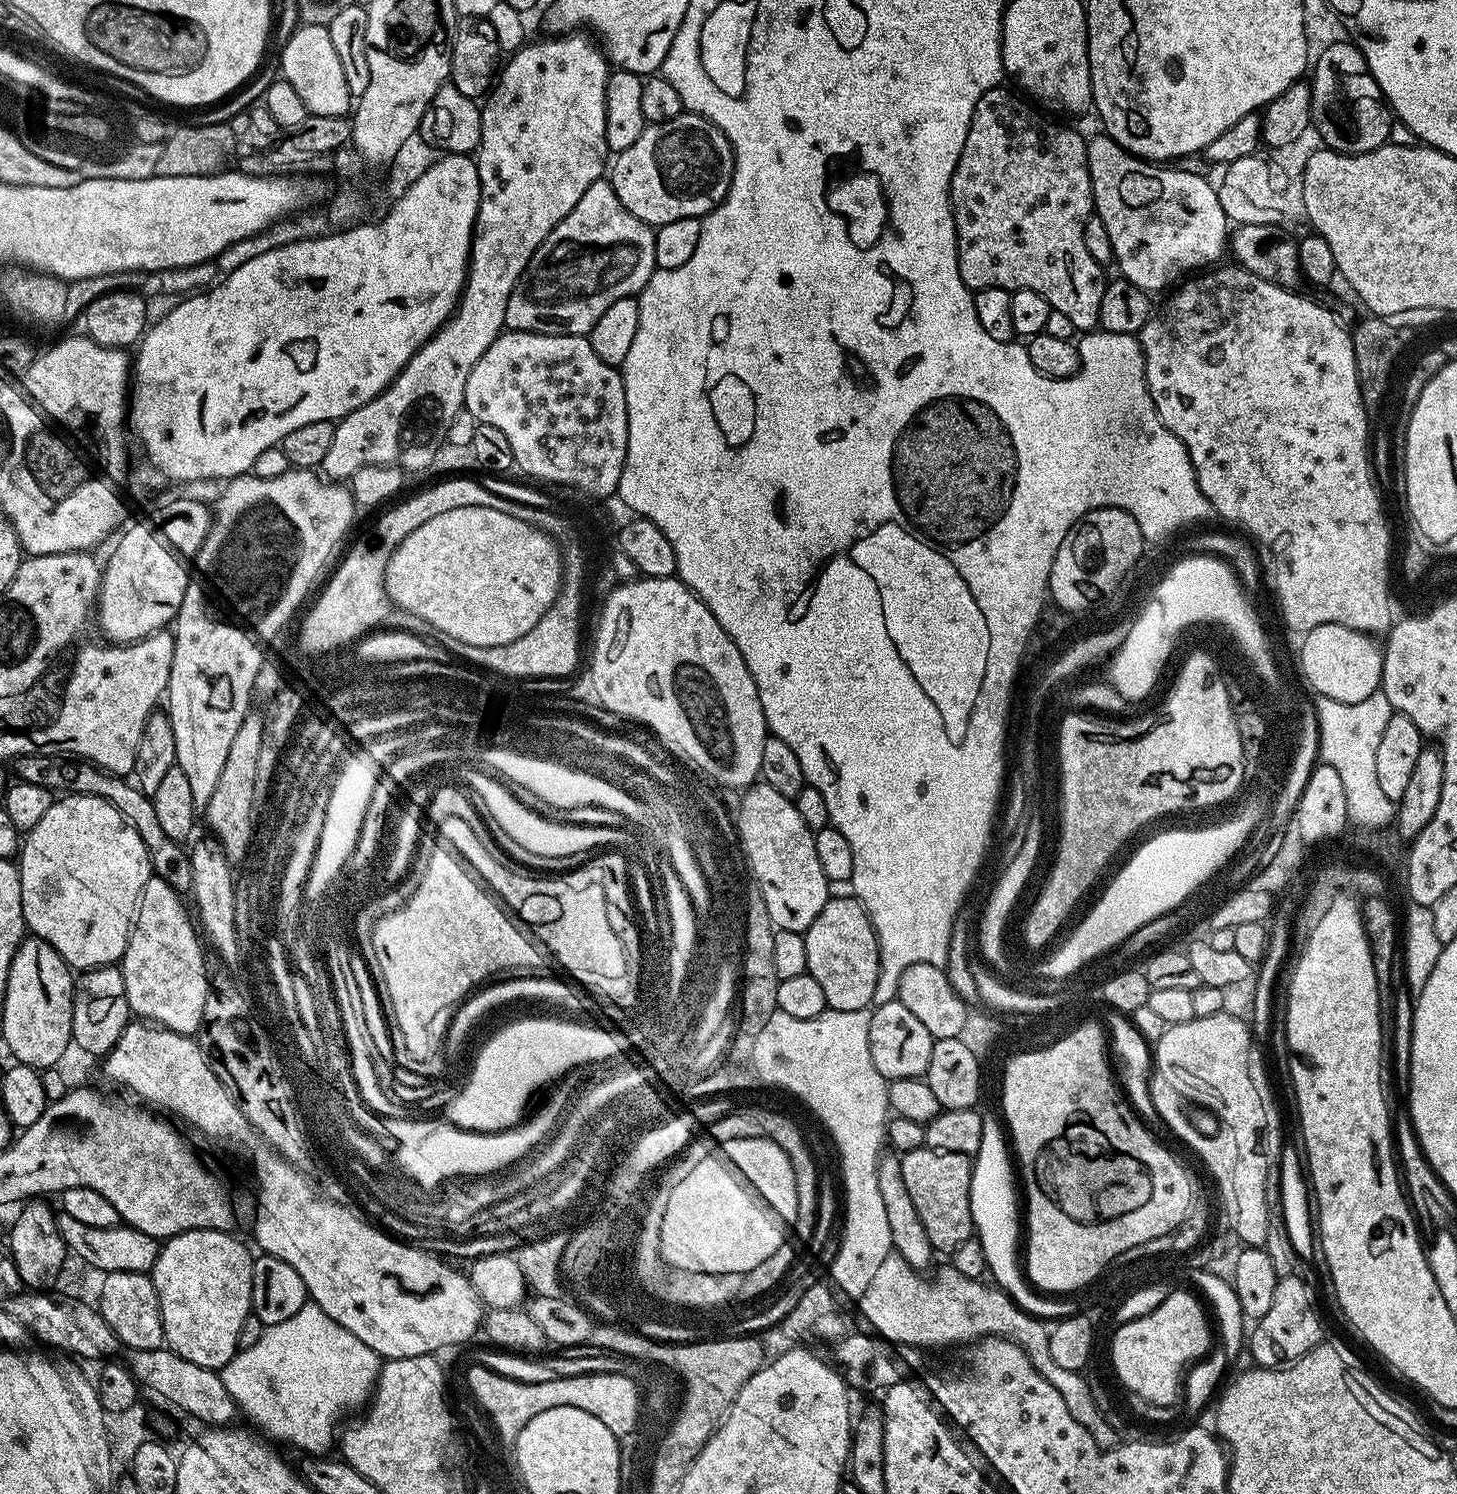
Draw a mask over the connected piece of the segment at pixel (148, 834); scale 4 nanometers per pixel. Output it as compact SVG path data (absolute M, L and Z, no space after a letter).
M88 762L81 763L81 765L77 772L72 772L68 776L69 782L76 787L73 789L80 794L100 796L104 800L109 800L124 815L124 819L136 827L142 842L150 849L155 875L161 880L168 881L177 892L187 893L192 887L192 857L185 849L184 852L180 849L183 848L181 841L172 840L166 834L166 830L158 826L158 818L154 814L151 796L147 796L135 783L127 784L129 781L125 777L101 770Z

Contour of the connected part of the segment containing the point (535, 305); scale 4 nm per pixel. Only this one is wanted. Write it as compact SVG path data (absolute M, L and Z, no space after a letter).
M607 179L594 182L530 258L506 302L505 329L587 336L618 298L636 296L644 289L657 269L655 237L653 225L634 218Z

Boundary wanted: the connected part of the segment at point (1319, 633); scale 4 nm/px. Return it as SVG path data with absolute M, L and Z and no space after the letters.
M1319 624L1303 637L1302 646L1306 650L1306 658L1300 664L1303 679L1308 679L1307 687L1313 693L1321 692L1326 699L1336 704L1357 704L1367 696L1373 696L1382 684L1382 673L1384 671L1384 658L1381 649L1371 635L1358 632L1354 628L1347 628L1341 624Z

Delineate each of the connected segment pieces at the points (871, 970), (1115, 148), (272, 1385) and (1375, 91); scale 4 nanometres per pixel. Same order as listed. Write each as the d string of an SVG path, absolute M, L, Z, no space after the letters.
M833 895L803 937L807 973L822 986L828 1008L833 1012L868 1008L880 977L880 943L863 903L857 897Z
M1099 135L1087 141L1092 202L1095 215L1106 226L1106 234L1110 234L1114 264L1120 267L1119 275L1142 291L1157 294L1167 284L1175 285L1185 274L1219 265L1230 244L1230 221L1223 212L1217 189L1208 185L1209 181L1203 176L1186 173L1178 166L1161 166L1142 160L1111 136Z
M311 1302L302 1306L302 1310L298 1310L298 1314L294 1314L294 1318L286 1318L286 1322L278 1322L277 1324L269 1324L265 1327L262 1338L258 1338L258 1342L254 1342L254 1346L249 1348L241 1348L233 1356L231 1362L222 1369L219 1369L222 1382L226 1386L226 1390L232 1392L232 1397L236 1403L237 1409L241 1413L244 1412L252 1420L264 1424L264 1428L276 1440L285 1440L288 1444L293 1444L296 1448L301 1448L304 1454L324 1454L327 1448L332 1444L332 1431L336 1428L336 1423L340 1420L343 1412L348 1412L351 1408L363 1409L369 1403L370 1397L376 1386L377 1376L380 1373L382 1365L381 1357L376 1355L374 1350L370 1350L370 1346L366 1346L366 1342L362 1342L358 1338L354 1338L354 1334L350 1334L350 1330L346 1330L342 1326L338 1326L338 1322L334 1322L334 1318L330 1318L330 1314L326 1314L323 1310Z
M1339 40L1326 49L1322 56L1315 59L1312 71L1314 76L1310 79L1312 90L1312 117L1313 125L1318 129L1323 143L1331 150L1345 155L1356 155L1368 153L1370 150L1378 149L1391 139L1394 118L1381 94L1380 88L1368 70L1365 56L1355 43L1346 43Z

